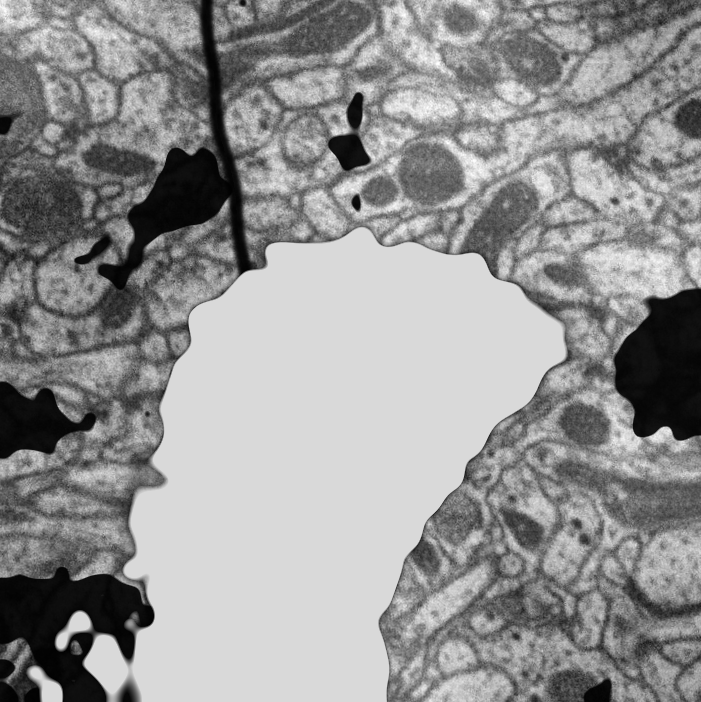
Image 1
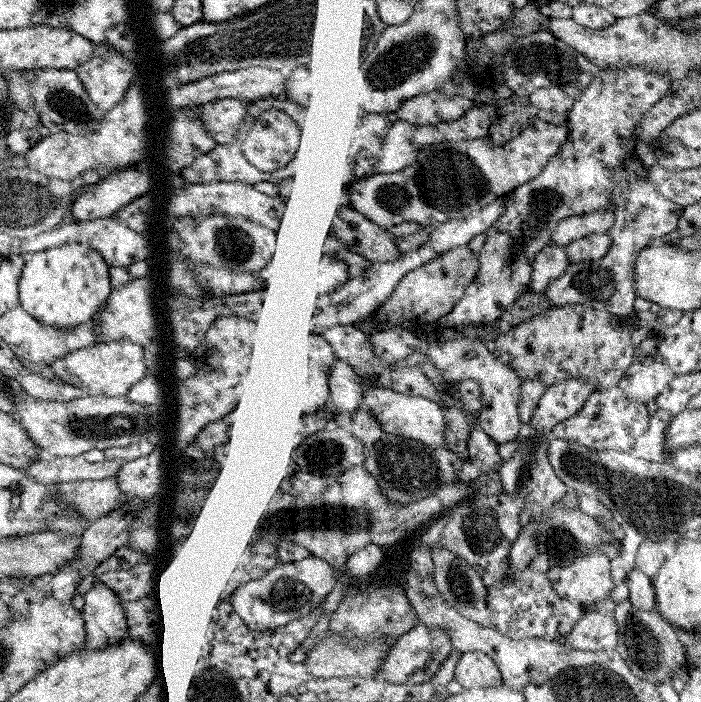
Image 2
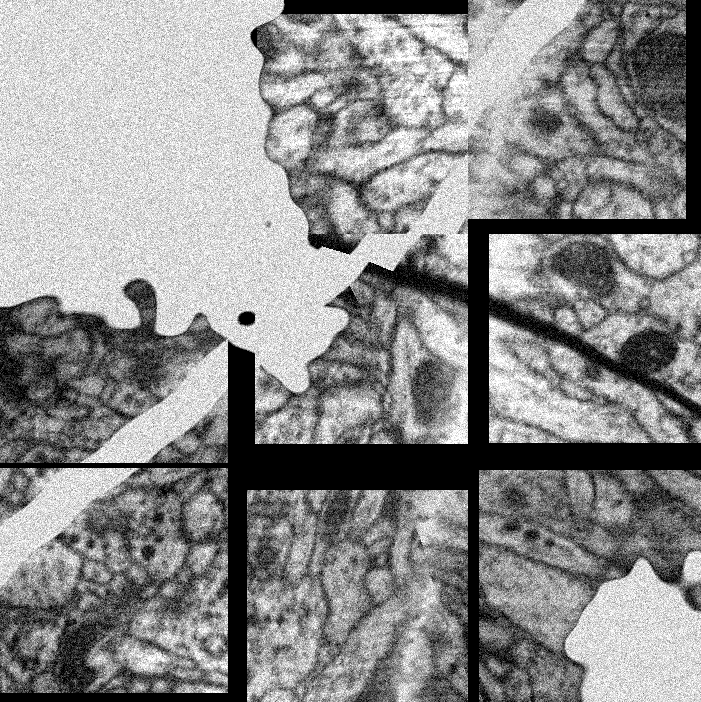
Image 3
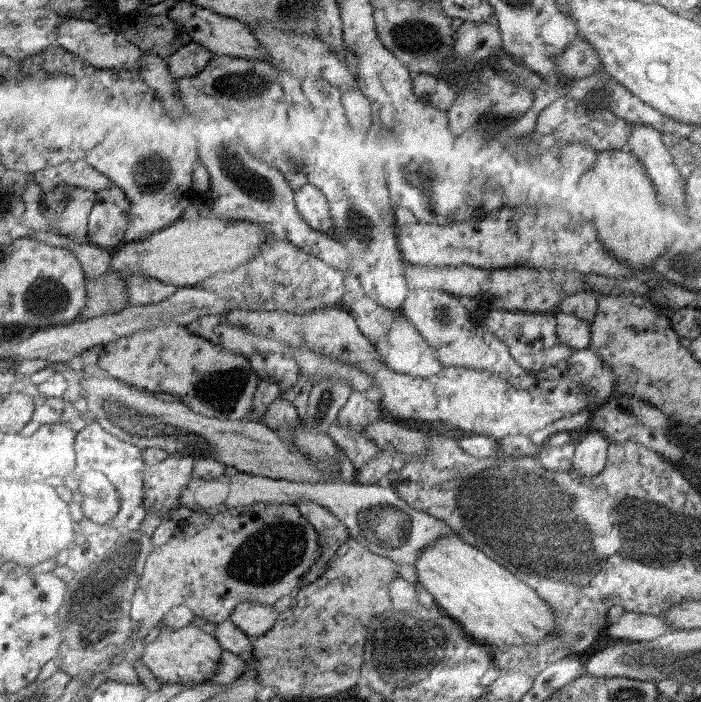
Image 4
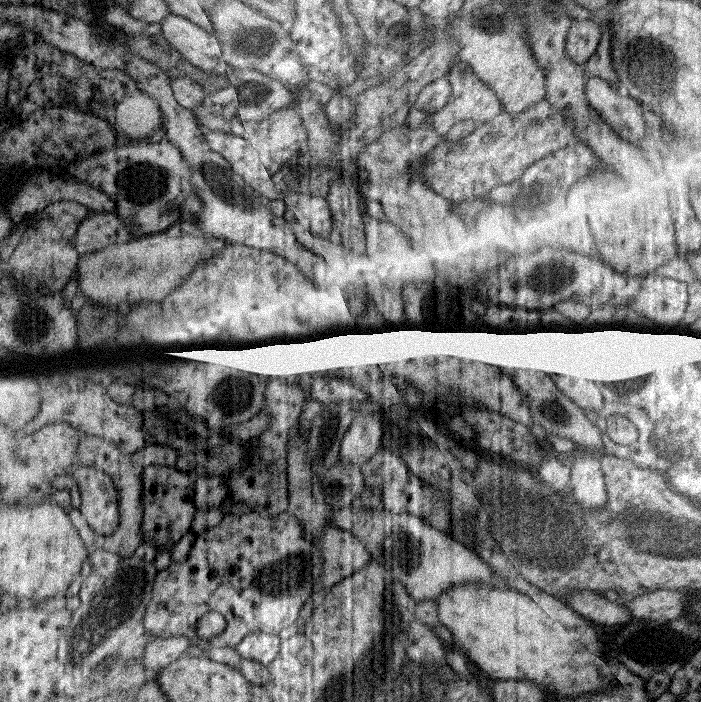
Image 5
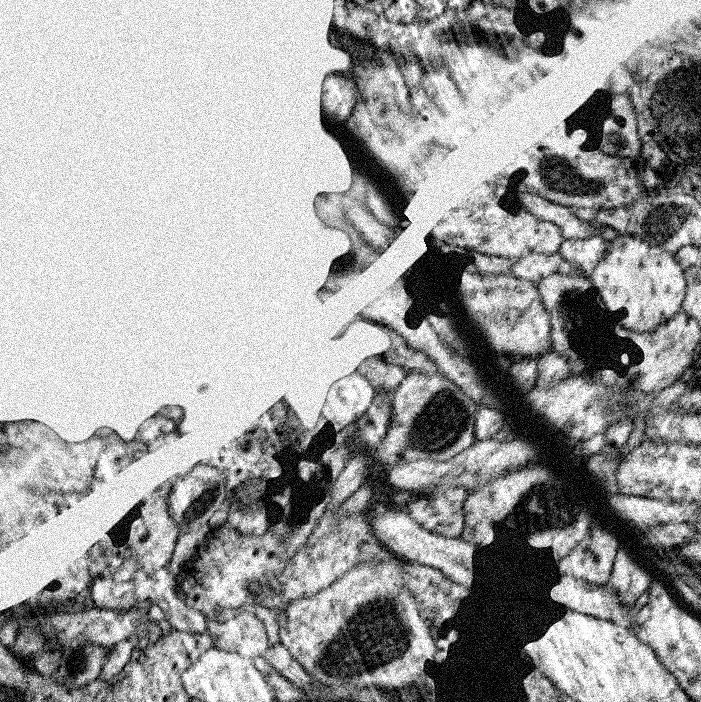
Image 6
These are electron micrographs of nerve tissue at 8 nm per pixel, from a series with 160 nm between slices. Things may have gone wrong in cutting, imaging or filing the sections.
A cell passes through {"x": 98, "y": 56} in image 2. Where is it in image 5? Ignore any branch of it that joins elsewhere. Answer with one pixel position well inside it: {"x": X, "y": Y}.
{"x": 627, "y": 117}

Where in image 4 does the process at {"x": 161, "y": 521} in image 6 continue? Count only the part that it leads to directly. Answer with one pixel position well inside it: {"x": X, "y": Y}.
{"x": 164, "y": 483}

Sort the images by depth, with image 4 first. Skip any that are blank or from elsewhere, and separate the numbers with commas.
4, 5, 3, 6, 1, 2

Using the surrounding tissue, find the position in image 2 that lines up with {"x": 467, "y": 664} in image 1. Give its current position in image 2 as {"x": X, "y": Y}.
{"x": 487, "y": 670}

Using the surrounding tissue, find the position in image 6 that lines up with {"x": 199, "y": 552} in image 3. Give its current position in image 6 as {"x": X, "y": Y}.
{"x": 199, "y": 515}

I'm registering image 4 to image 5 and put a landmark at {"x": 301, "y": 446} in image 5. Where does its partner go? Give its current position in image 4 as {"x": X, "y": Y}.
{"x": 289, "y": 437}

